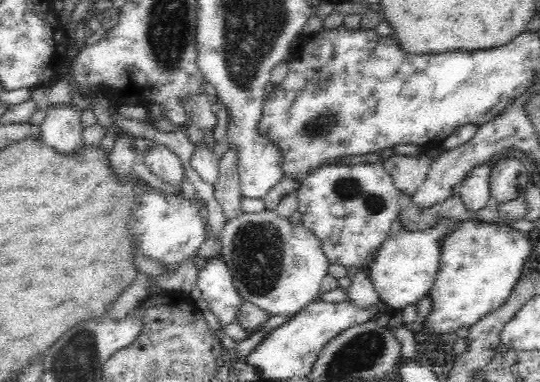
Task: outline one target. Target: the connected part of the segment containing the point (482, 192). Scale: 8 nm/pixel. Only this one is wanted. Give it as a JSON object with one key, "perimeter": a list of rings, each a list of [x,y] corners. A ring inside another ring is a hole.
{"perimeter":[[[484,161],[466,172],[464,180],[457,187],[462,202],[474,212],[484,208],[491,196],[491,171],[492,167]]]}

